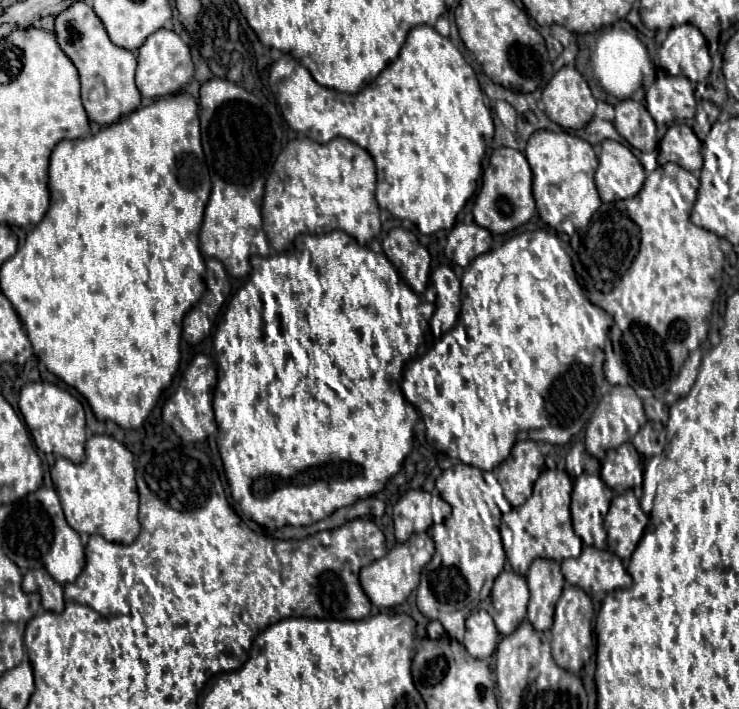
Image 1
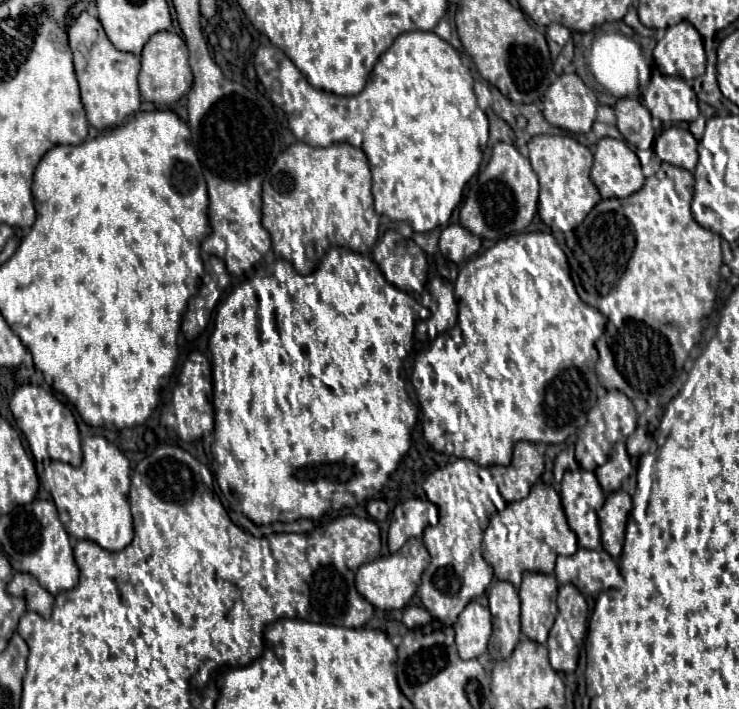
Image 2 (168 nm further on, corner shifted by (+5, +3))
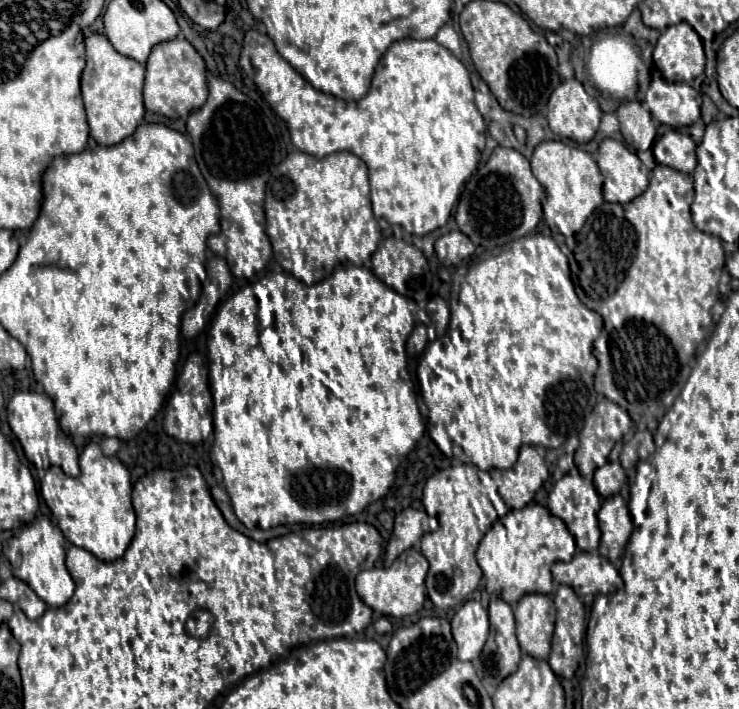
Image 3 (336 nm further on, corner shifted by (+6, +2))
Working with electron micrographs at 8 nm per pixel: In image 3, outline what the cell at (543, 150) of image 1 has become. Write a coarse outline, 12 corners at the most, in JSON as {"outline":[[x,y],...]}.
{"outline":[[552,140],[530,164],[552,233],[575,235],[604,202],[594,158]]}

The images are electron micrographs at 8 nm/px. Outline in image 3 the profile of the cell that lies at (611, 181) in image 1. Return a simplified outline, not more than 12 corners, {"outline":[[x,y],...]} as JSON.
{"outline":[[600,142],[606,202],[626,204],[648,186],[640,158],[622,142]]}

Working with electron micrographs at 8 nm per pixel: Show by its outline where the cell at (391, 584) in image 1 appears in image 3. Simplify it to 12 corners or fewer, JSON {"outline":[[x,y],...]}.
{"outline":[[410,548],[390,568],[362,570],[356,590],[384,616],[426,598],[428,560]]}

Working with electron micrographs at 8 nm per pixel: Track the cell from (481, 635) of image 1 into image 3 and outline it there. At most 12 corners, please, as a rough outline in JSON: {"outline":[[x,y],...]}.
{"outline":[[468,600],[452,618],[458,660],[476,660],[488,638],[488,612]]}

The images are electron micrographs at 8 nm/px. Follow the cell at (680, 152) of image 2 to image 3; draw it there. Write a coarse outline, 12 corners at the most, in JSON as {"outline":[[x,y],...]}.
{"outline":[[668,130],[652,147],[656,162],[684,174],[696,168],[696,144]]}

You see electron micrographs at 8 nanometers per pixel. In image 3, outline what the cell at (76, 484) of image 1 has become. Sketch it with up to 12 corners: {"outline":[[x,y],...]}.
{"outline":[[96,442],[40,482],[66,540],[104,562],[136,524],[130,472]]}

